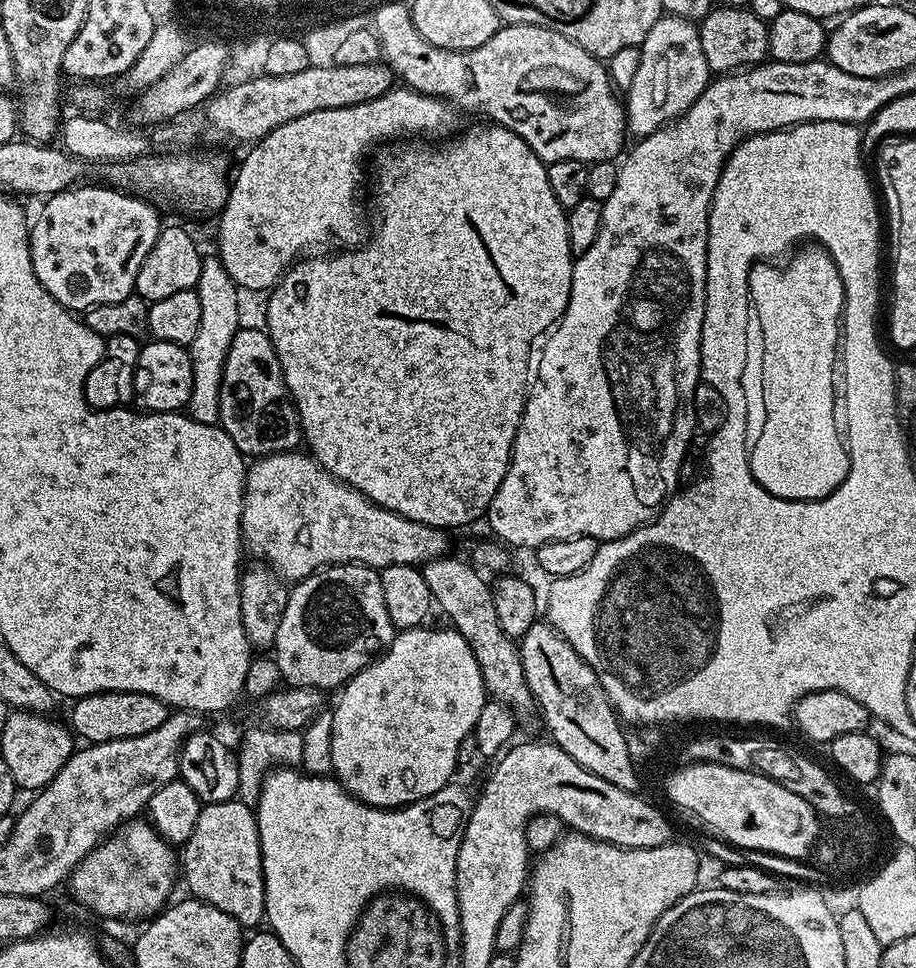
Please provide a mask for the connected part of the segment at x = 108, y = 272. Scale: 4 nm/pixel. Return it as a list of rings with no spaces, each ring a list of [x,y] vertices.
[[[73,186],[66,192],[60,192],[57,196],[47,197],[43,204],[44,209],[41,210],[40,217],[37,220],[35,217],[30,224],[30,239],[28,241],[30,258],[34,262],[34,274],[38,274],[38,282],[42,282],[42,286],[46,286],[46,290],[50,290],[50,294],[61,306],[69,310],[83,310],[98,306],[102,302],[122,302],[122,298],[135,293],[138,266],[142,266],[146,254],[150,254],[150,246],[154,246],[162,227],[162,219],[160,220],[159,214],[156,213],[157,205],[155,203],[111,186]]]

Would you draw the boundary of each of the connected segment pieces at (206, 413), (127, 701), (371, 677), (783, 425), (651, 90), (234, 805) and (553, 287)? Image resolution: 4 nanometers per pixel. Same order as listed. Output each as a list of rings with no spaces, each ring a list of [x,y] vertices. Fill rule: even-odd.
[[[205,255],[202,259],[202,274],[198,274],[195,292],[202,306],[202,319],[194,342],[187,345],[188,356],[192,360],[192,389],[188,399],[187,415],[203,424],[219,421],[218,400],[222,386],[222,370],[226,366],[226,354],[230,354],[230,342],[242,327],[240,320],[240,296],[234,281],[226,274],[219,255]],[[240,295],[240,296],[239,296]]]
[[[99,692],[81,696],[72,708],[70,728],[77,737],[88,744],[101,744],[122,738],[138,738],[138,734],[150,734],[157,726],[162,726],[170,714],[169,705],[158,698],[141,692]]]
[[[421,626],[397,631],[392,637],[392,643],[384,649],[383,653],[377,656],[371,664],[366,665],[361,672],[351,676],[348,683],[343,685],[338,692],[340,697],[337,698],[336,709],[332,712],[333,770],[331,771],[349,794],[364,804],[371,804],[373,808],[403,808],[405,804],[417,804],[422,798],[445,788],[453,779],[452,771],[458,768],[456,761],[458,748],[466,737],[473,735],[478,714],[481,713],[486,701],[482,670],[478,670],[478,658],[474,658],[474,650],[470,650],[466,638],[462,638],[462,634],[451,626],[428,627]]]
[[[819,246],[804,247],[795,253],[797,256],[785,268],[775,268],[772,262],[757,262],[748,272],[748,295],[760,324],[760,345],[764,347],[763,354],[758,357],[764,425],[751,441],[750,463],[756,481],[770,494],[784,500],[821,500],[829,496],[848,473],[846,440],[841,425],[840,428],[836,425],[844,279],[831,254]]]
[[[661,15],[638,47],[638,74],[626,89],[626,128],[631,135],[633,132],[633,137],[643,138],[680,117],[696,101],[698,94],[706,90],[710,73],[706,54],[702,54],[699,27],[680,16]]]
[[[233,798],[217,804],[204,804],[198,814],[198,826],[194,834],[182,846],[182,880],[188,883],[193,897],[218,910],[230,914],[240,923],[241,929],[252,930],[265,919],[264,914],[264,871],[262,870],[262,850],[258,838],[256,813],[239,798]]]
[[[488,127],[492,128],[472,128],[465,136],[457,135],[447,142],[385,142],[379,145],[370,160],[370,184],[372,180],[372,188],[376,191],[372,196],[372,204],[376,207],[376,229],[373,232],[371,229],[370,239],[355,250],[340,250],[337,256],[332,256],[329,260],[308,260],[309,258],[304,258],[293,264],[284,273],[281,280],[276,283],[275,288],[267,293],[268,305],[264,308],[265,322],[263,321],[263,323],[266,325],[269,338],[272,339],[274,350],[278,354],[278,362],[282,366],[284,385],[288,388],[288,395],[292,397],[296,412],[300,415],[302,440],[306,448],[308,444],[309,449],[307,448],[307,451],[312,459],[317,460],[335,480],[340,480],[343,484],[348,484],[354,490],[358,490],[367,500],[373,500],[378,506],[390,510],[394,514],[402,514],[414,522],[422,522],[431,528],[443,528],[445,530],[460,528],[463,524],[472,524],[479,516],[481,519],[487,513],[490,502],[506,474],[508,463],[512,461],[512,443],[516,441],[516,431],[524,413],[524,402],[530,387],[530,361],[534,356],[532,343],[536,339],[539,341],[564,313],[568,305],[570,286],[572,285],[574,257],[570,250],[568,213],[560,205],[558,198],[554,198],[554,190],[550,190],[548,165],[538,158],[538,154],[534,154],[534,150],[530,150],[530,146],[526,146],[526,142],[522,142],[522,138],[518,138],[518,134],[514,134],[508,128]]]

